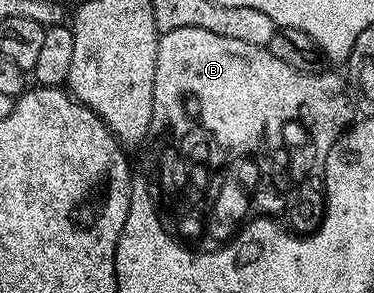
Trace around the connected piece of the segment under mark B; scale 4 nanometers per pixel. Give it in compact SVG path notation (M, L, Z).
M176 27L176 31L162 33L158 39L156 51L156 79L154 91L157 100L162 103L176 103L185 97L194 98L198 103L240 103L257 95L266 93L276 95L282 102L280 108L284 115L296 115L306 125L314 128L314 141L319 151L327 153L341 139L342 134L350 128L356 117L356 105L352 93L346 90L348 81L338 73L302 73L299 69L288 67L288 63L280 63L269 48L252 43L240 43L240 39L228 39L224 35L216 35L213 31L204 31L204 27Z

